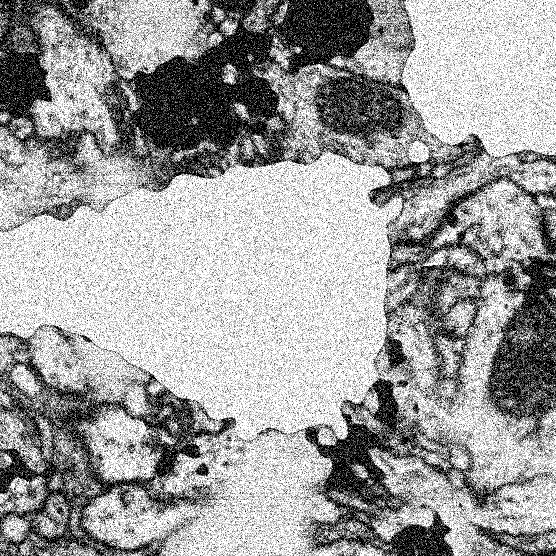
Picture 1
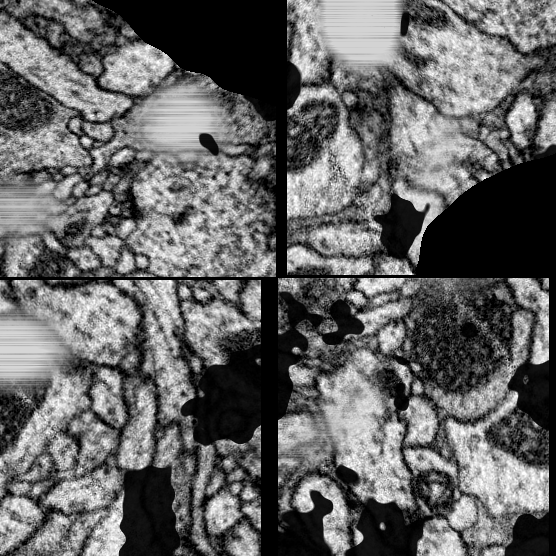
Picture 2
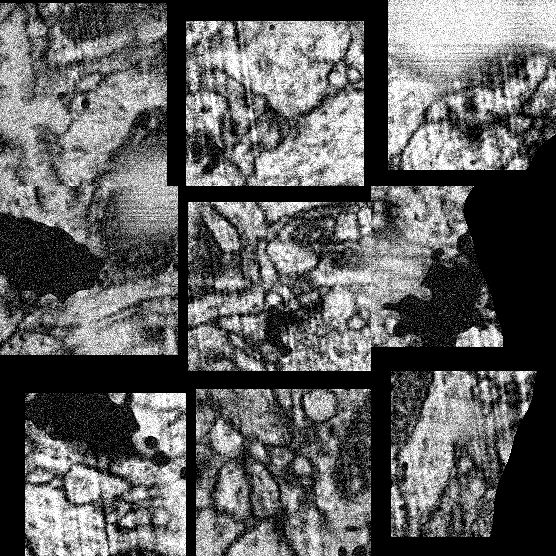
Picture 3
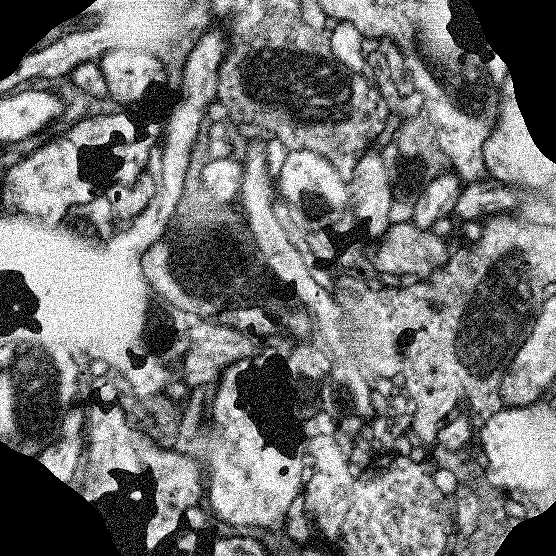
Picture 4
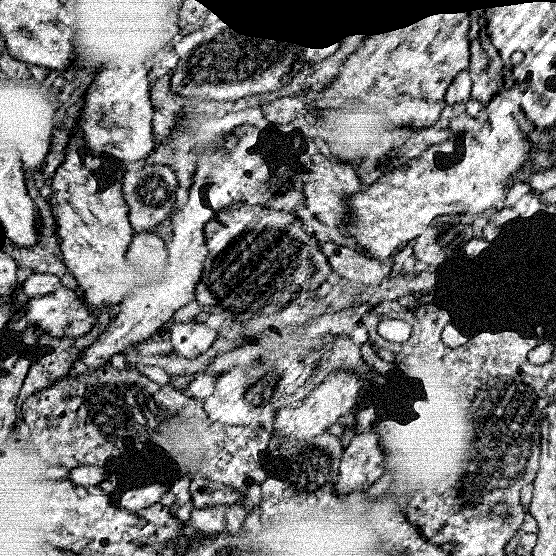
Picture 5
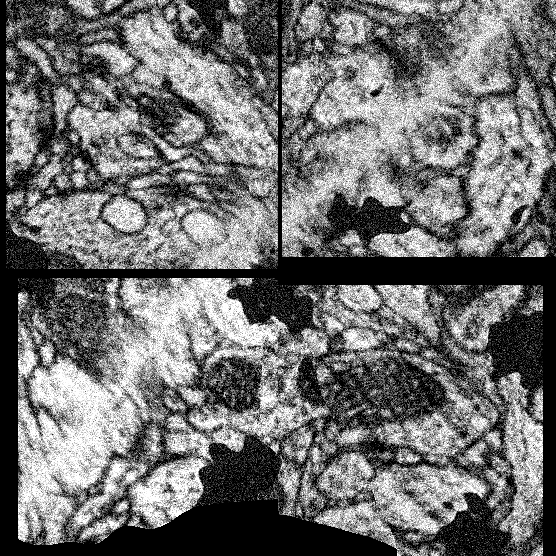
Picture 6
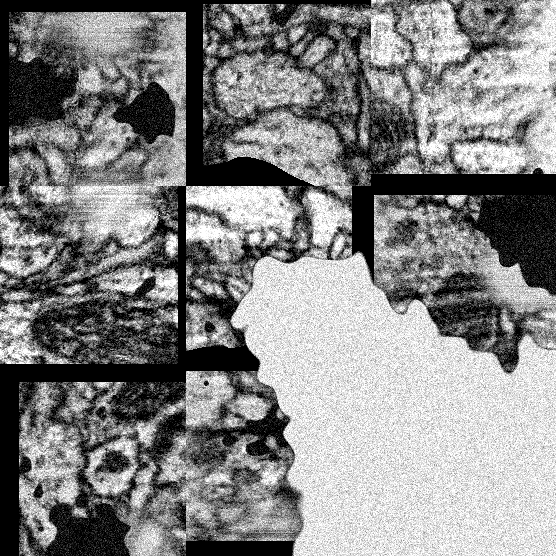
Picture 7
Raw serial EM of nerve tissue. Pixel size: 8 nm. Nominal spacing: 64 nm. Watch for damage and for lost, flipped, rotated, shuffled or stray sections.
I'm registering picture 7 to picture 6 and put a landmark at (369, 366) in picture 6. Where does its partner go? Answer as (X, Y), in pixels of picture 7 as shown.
(128, 309)

